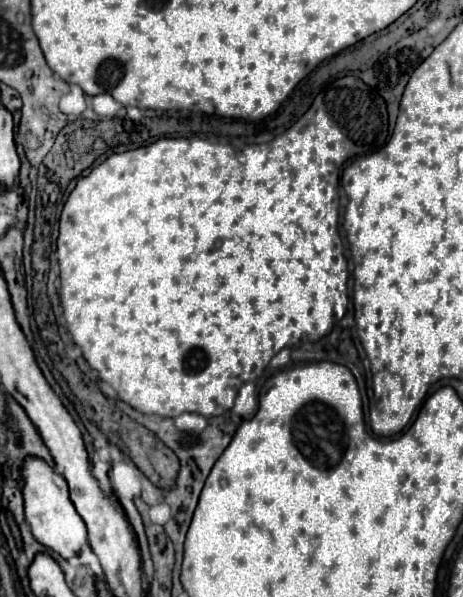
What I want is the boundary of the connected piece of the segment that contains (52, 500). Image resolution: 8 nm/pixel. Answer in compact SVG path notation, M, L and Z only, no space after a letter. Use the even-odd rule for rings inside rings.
M29 456L25 460L23 478L25 478L23 488L25 518L35 540L45 548L57 552L65 560L79 556L83 544L87 544L87 530L79 514L75 514L75 506L71 506L71 500L67 498L67 482L63 482L63 476L55 474L41 458Z

